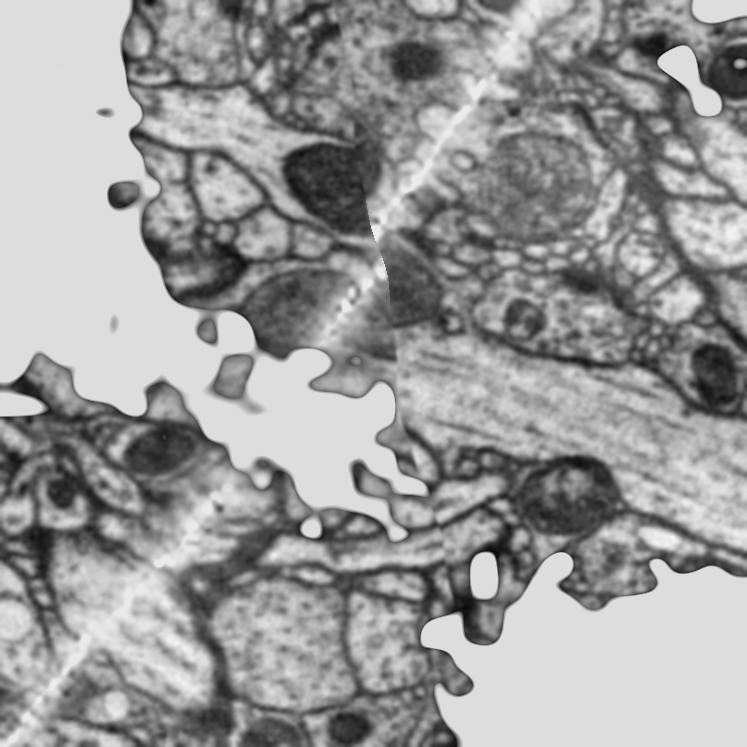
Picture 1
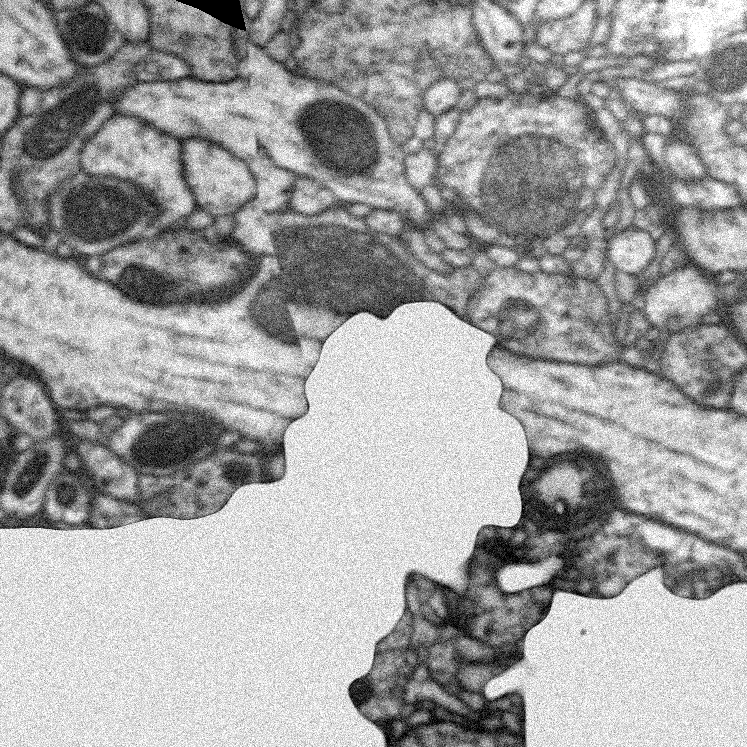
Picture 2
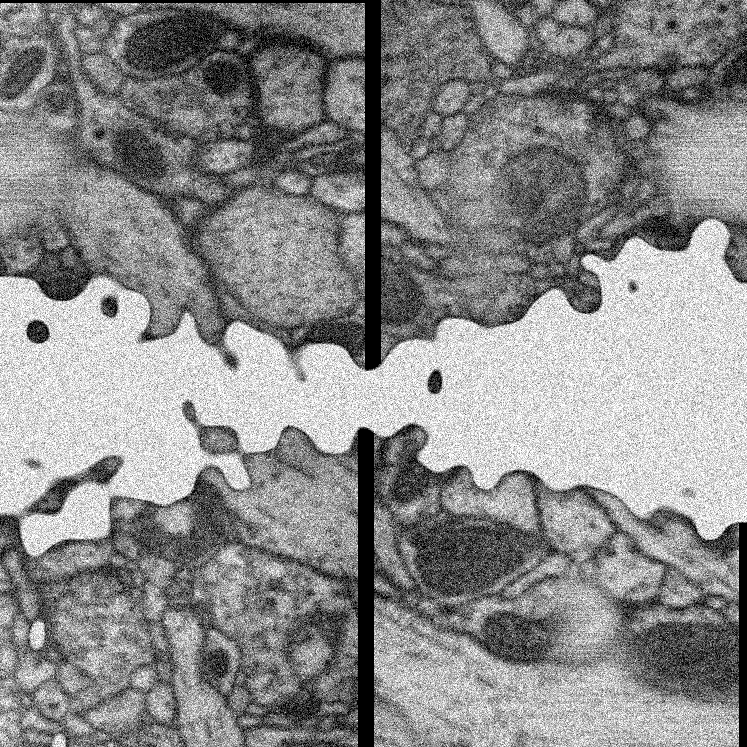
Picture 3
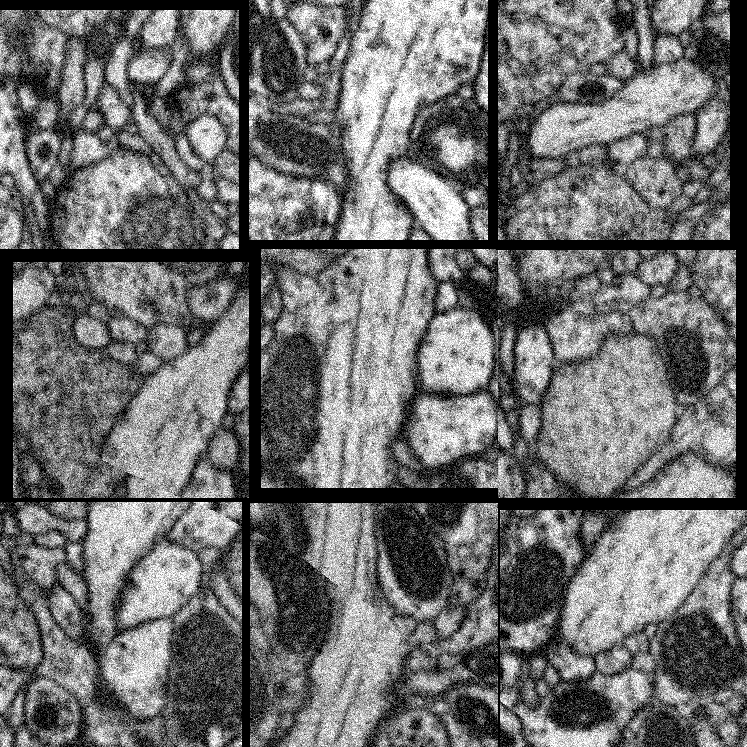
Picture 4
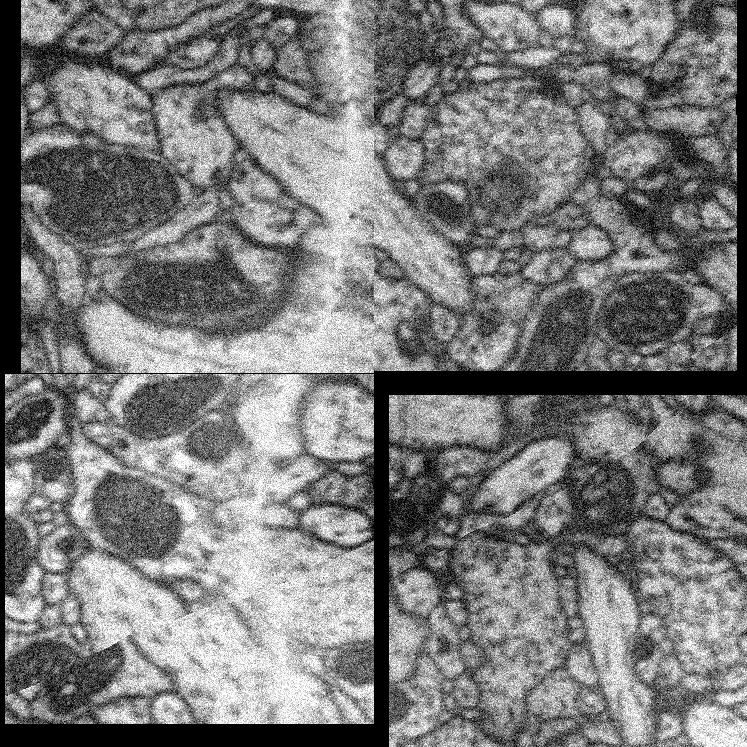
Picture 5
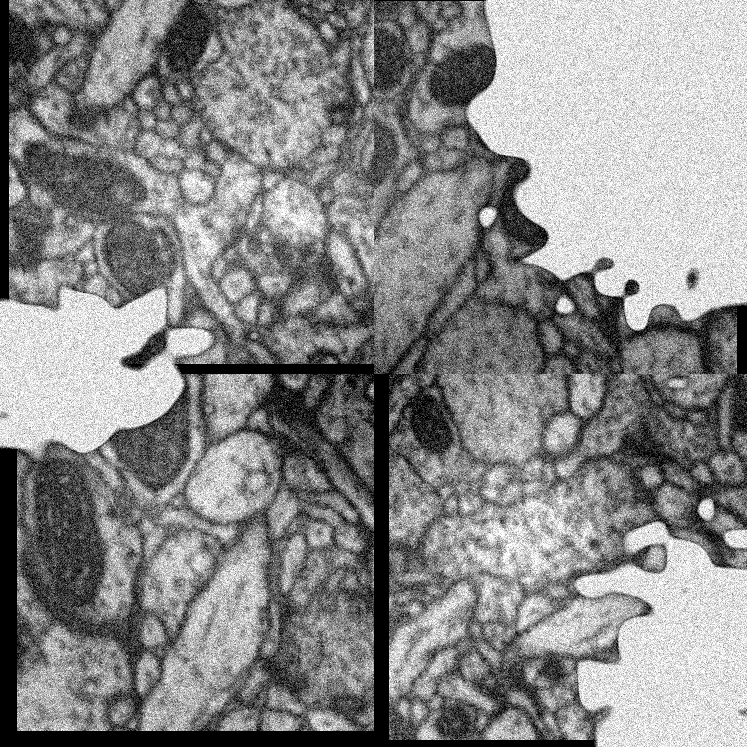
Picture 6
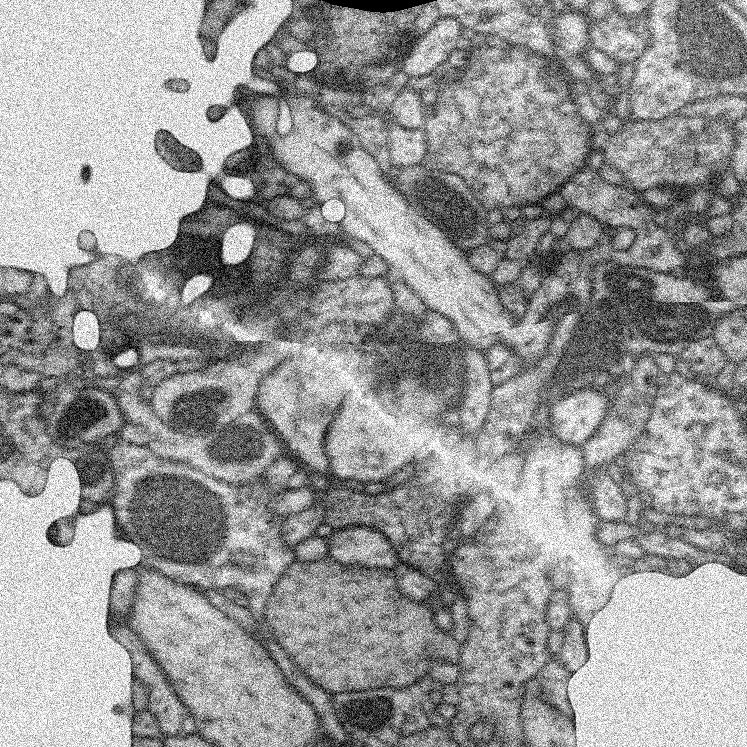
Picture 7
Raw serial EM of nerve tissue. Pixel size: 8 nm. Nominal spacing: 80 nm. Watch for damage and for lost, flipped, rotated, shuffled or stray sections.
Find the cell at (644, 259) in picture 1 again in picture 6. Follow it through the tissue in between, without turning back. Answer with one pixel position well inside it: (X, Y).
(195, 188)

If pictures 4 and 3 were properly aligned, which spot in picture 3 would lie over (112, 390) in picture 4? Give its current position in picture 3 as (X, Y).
(392, 103)

